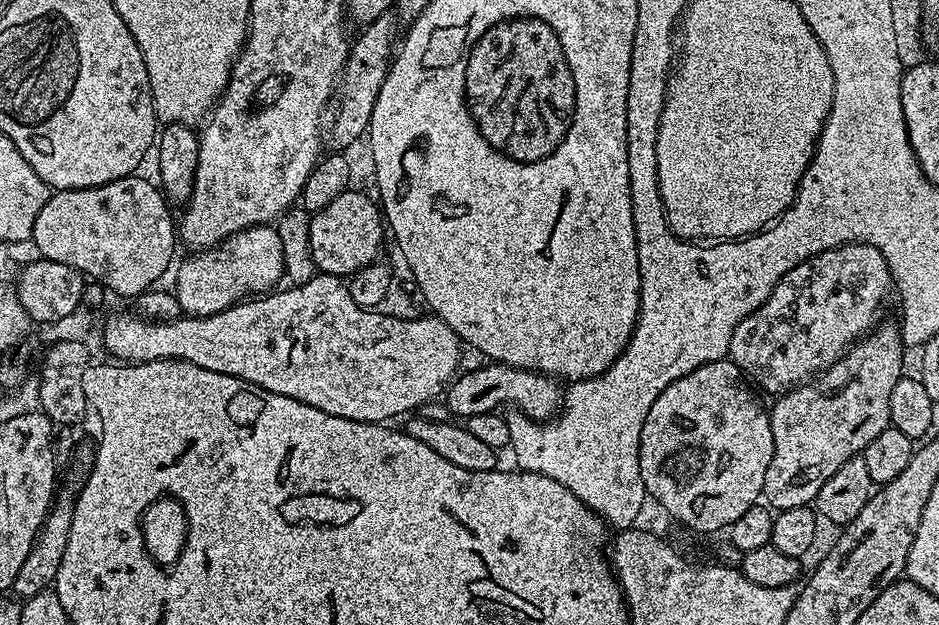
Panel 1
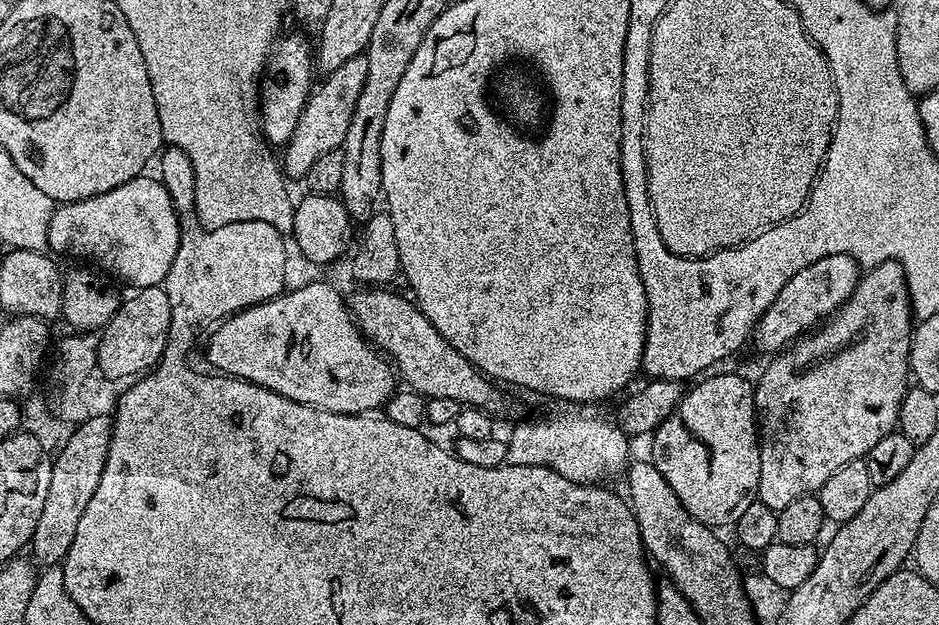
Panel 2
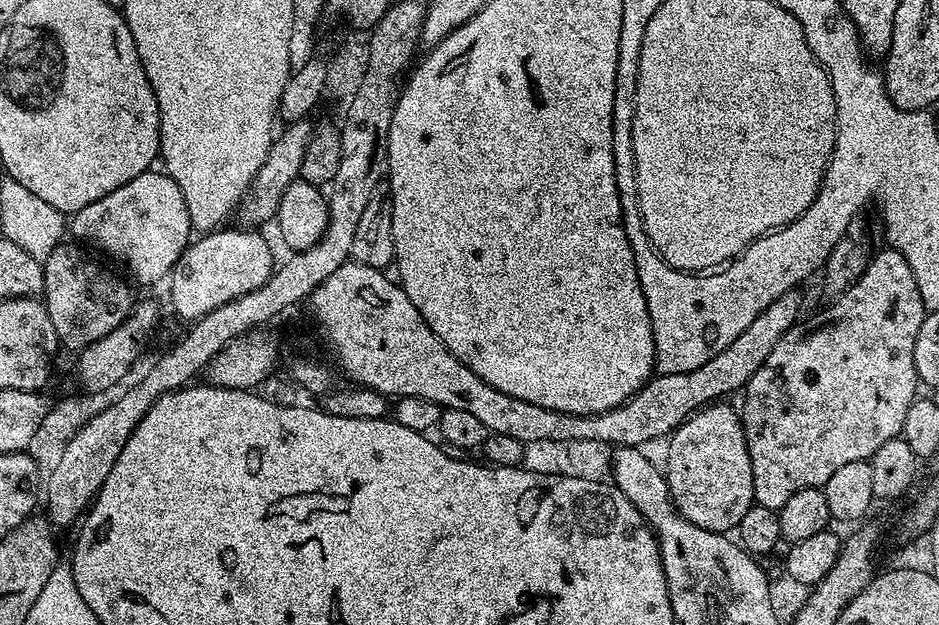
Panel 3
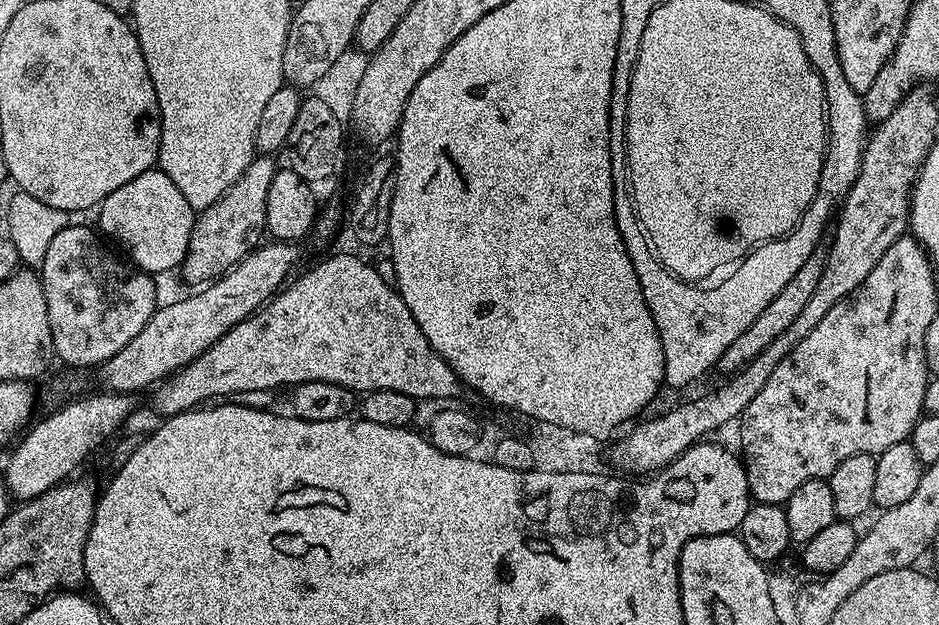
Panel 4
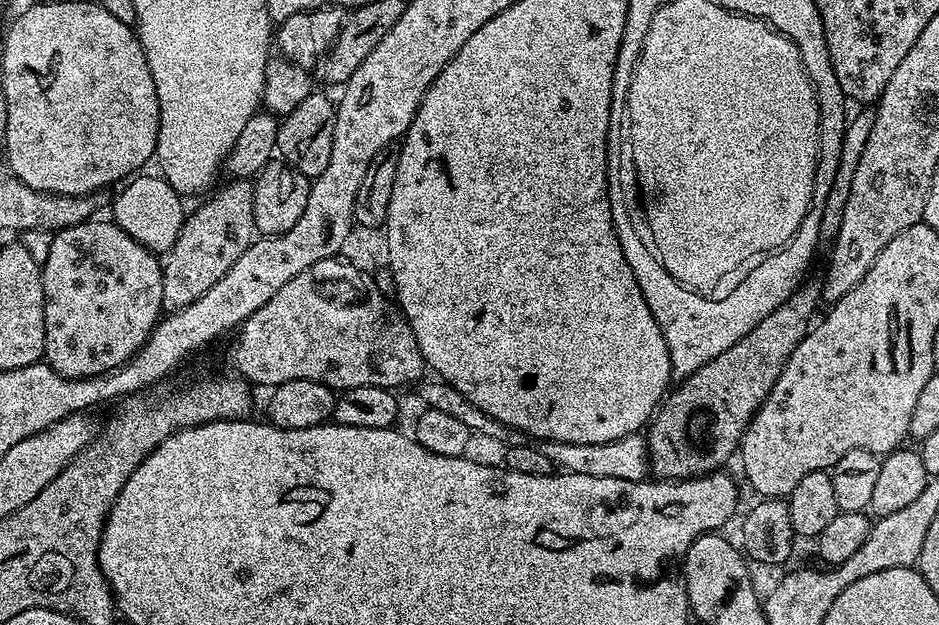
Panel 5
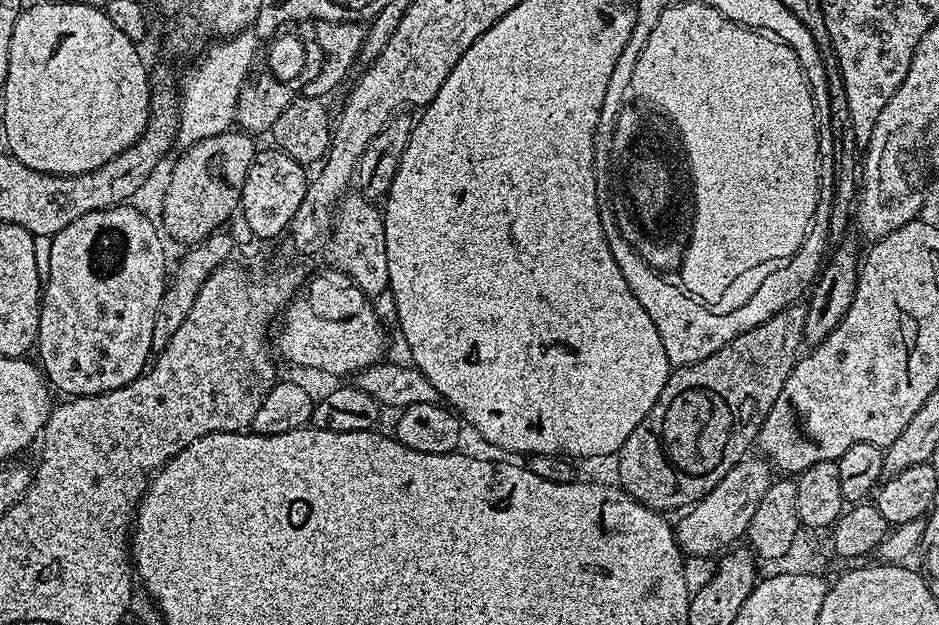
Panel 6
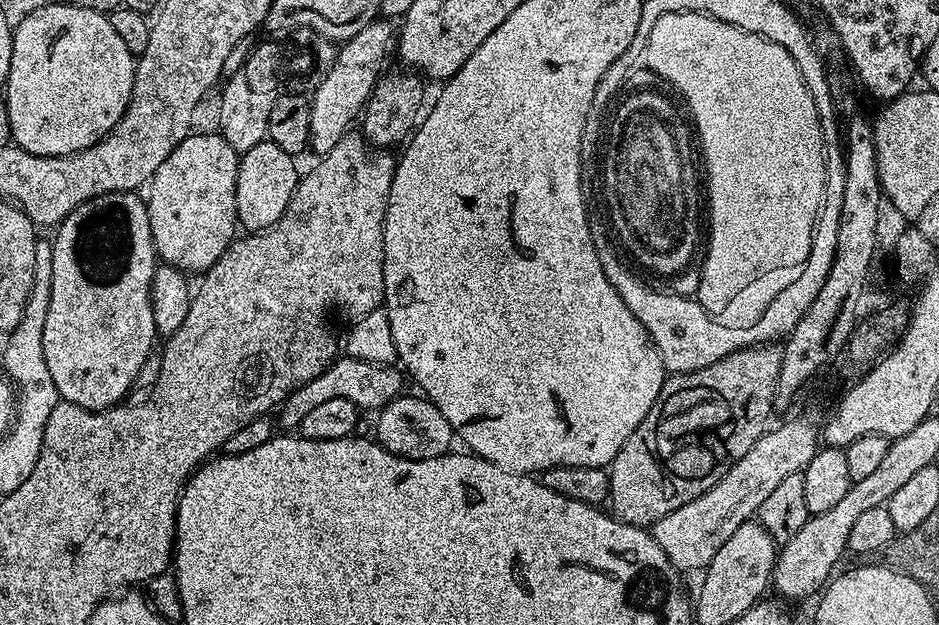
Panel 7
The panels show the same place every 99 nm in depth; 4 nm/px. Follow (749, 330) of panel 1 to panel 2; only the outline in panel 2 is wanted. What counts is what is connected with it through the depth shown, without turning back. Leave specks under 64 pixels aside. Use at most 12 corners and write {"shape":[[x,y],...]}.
{"shape":[[846,254],[798,270],[753,328],[767,354],[835,317],[860,265]]}

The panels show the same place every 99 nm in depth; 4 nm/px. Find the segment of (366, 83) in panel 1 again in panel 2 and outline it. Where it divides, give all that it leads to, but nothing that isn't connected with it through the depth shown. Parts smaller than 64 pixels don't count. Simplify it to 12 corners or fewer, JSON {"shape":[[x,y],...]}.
{"shape":[[361,54],[313,87],[282,148],[289,181],[343,149],[366,86]]}

